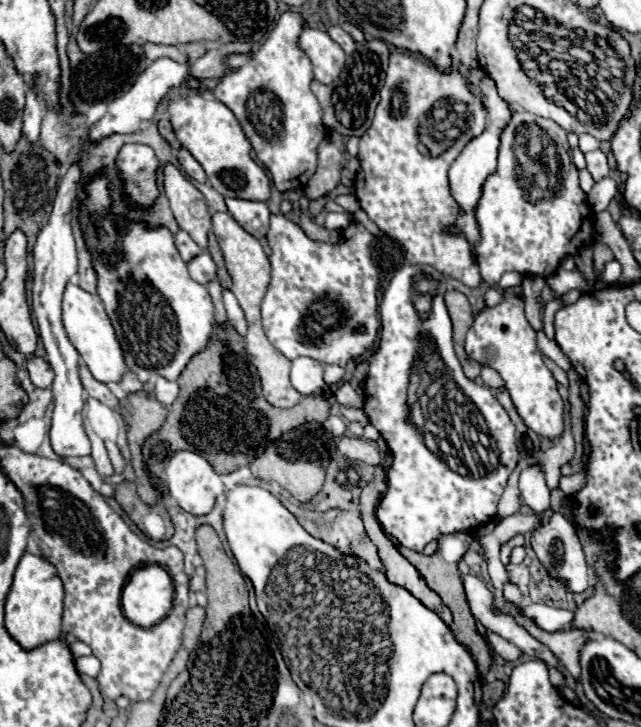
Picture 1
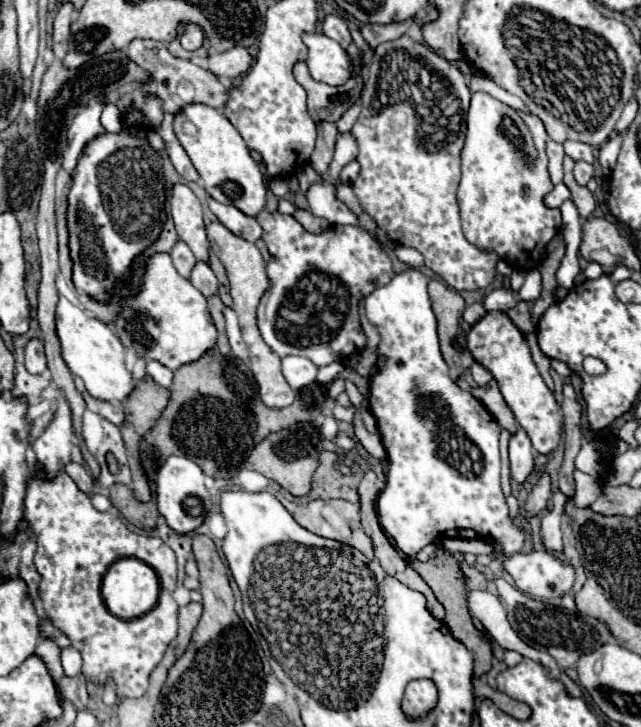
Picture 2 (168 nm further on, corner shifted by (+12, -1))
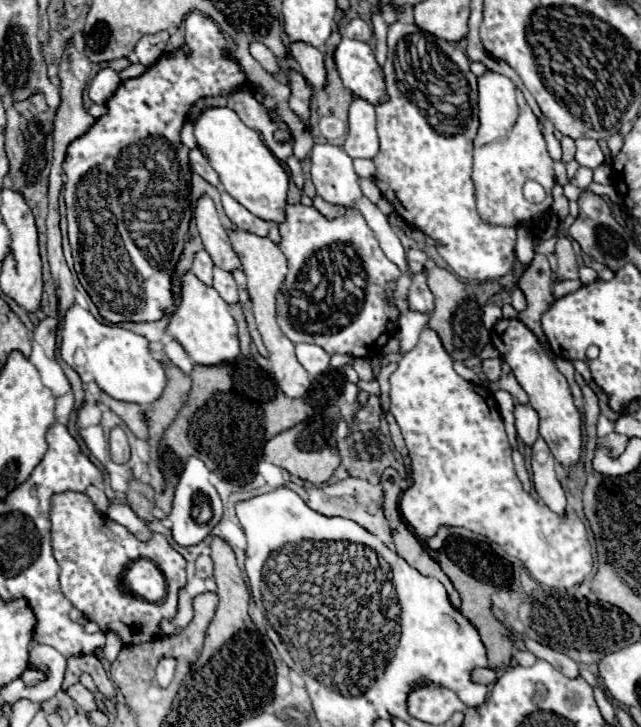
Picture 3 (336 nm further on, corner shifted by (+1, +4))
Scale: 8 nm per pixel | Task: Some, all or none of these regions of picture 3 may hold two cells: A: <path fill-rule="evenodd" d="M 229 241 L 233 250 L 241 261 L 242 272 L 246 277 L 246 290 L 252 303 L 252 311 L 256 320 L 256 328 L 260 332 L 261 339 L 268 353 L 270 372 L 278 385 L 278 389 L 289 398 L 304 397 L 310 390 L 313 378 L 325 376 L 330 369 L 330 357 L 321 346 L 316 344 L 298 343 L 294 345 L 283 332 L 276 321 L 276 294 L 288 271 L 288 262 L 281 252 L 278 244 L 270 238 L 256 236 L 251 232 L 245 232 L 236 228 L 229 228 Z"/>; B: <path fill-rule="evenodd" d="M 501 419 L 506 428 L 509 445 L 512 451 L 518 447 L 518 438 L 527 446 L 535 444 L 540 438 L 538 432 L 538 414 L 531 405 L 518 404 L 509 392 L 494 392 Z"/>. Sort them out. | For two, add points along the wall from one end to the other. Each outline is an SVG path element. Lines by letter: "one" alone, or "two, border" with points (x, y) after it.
A: two, border (295, 345), (296, 360), (311, 379)
B: two, border (516, 403), (514, 405), (514, 426), (518, 436)

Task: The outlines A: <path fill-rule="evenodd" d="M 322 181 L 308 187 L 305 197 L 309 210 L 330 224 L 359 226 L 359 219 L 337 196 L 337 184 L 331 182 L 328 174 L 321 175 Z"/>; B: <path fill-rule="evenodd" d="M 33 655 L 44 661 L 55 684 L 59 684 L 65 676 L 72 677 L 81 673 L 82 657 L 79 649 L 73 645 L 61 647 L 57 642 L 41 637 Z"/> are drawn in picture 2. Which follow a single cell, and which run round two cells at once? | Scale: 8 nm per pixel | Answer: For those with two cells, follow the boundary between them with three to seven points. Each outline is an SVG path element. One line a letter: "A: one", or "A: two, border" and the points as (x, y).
A: one
B: two, border (61, 647), (59, 659), (65, 675)

